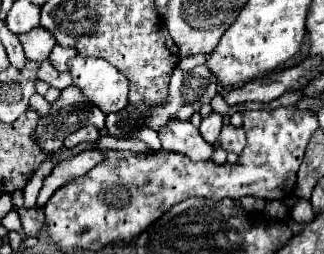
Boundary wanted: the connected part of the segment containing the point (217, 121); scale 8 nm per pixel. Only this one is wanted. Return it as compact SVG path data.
M214 112L212 116L208 116L208 118L202 120L202 124L200 124L200 134L202 134L202 138L204 138L206 142L214 144L214 142L218 140L220 128L222 128L222 116Z

